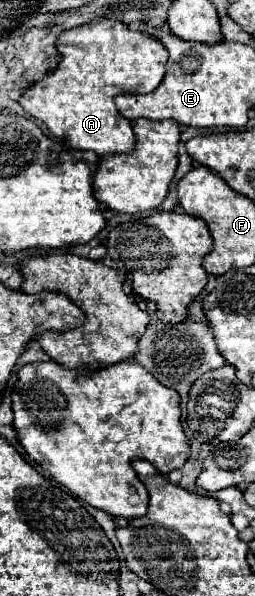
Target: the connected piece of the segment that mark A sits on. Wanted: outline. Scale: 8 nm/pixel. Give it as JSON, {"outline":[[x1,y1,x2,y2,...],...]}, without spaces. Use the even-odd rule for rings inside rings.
{"outline":[[94,19,78,29,64,31,56,47,62,55,58,69,22,95,22,109,40,119,54,137,66,142,67,148,94,151,100,157,130,153,136,137,132,123,116,109,114,97,122,93,150,93,160,85,168,59,164,45,146,33,130,31,120,21]]}

